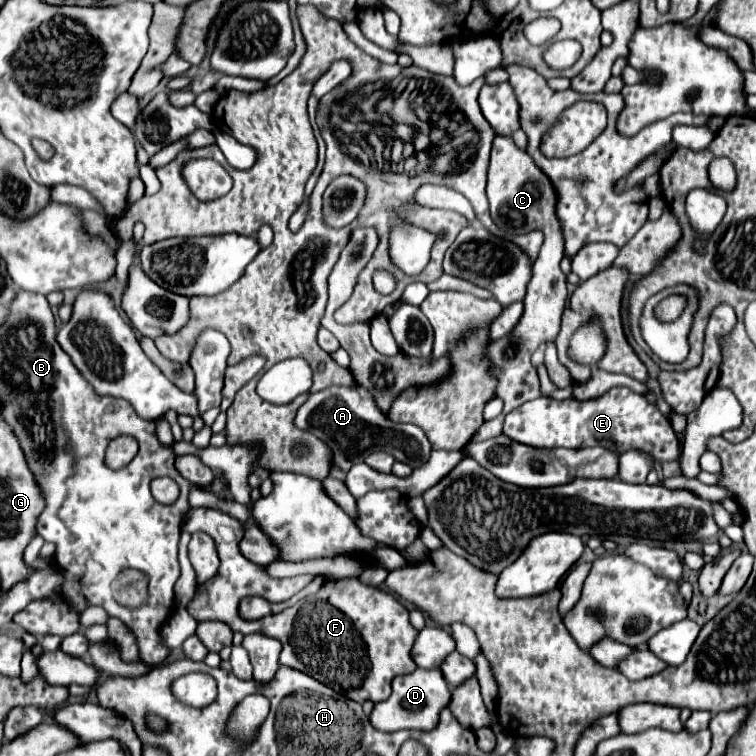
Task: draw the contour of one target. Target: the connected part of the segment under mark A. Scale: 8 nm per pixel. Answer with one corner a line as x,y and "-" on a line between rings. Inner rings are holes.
329,386
321,392
309,394
309,400
299,408
295,424
303,430
309,430
321,438
333,452
333,462
339,470
347,472
353,464
365,460
371,452
385,450
395,456
399,462
407,462
411,468
427,462
431,454
431,444
421,428
413,424
395,424
391,422
375,404
373,396
363,388
345,388

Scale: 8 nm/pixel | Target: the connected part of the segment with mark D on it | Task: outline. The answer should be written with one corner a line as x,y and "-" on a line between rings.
417,668
411,674
393,678
393,692
387,700
377,702
371,712
371,724
383,732
397,732
397,730
433,730
439,720
439,712
449,704
451,690
443,678
439,668
421,670

